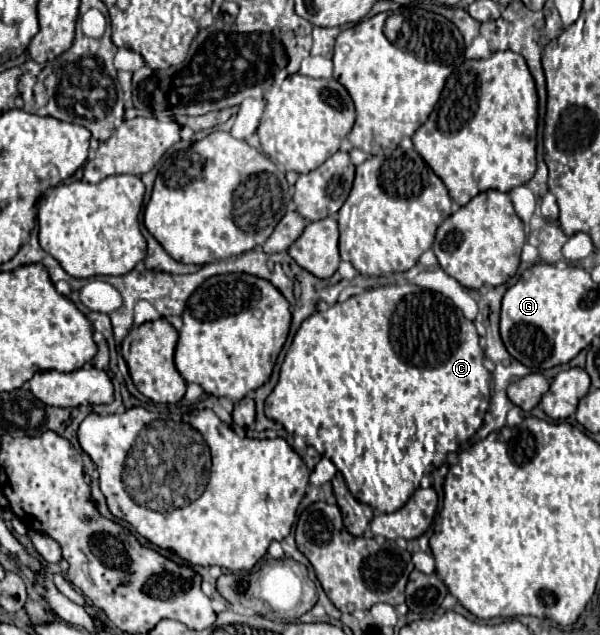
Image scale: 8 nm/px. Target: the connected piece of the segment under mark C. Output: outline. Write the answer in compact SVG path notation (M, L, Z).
M404 283L404 285L386 285L386 287L376 287L362 291L360 295L350 297L344 303L336 303L328 307L326 311L316 311L310 315L306 321L302 321L286 357L280 367L280 379L274 387L274 391L266 399L266 417L284 425L284 429L292 435L302 435L306 437L308 445L312 445L322 457L328 457L336 469L344 475L344 481L350 489L350 493L360 501L370 505L378 515L394 513L400 509L410 495L420 487L420 479L430 471L432 463L442 465L446 461L446 455L452 451L458 451L458 447L468 441L478 427L484 421L488 403L490 403L490 373L482 365L484 353L478 343L478 333L472 321L468 321L454 303L440 295L432 293L428 289L420 289L418 285Z

